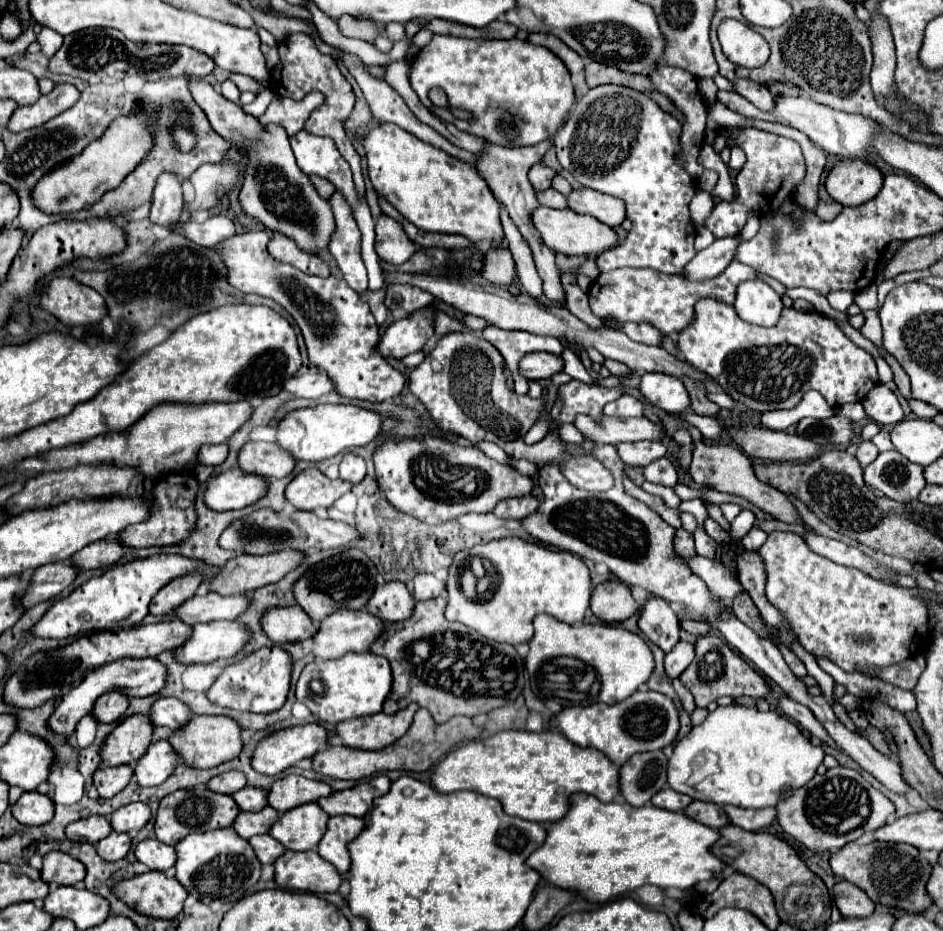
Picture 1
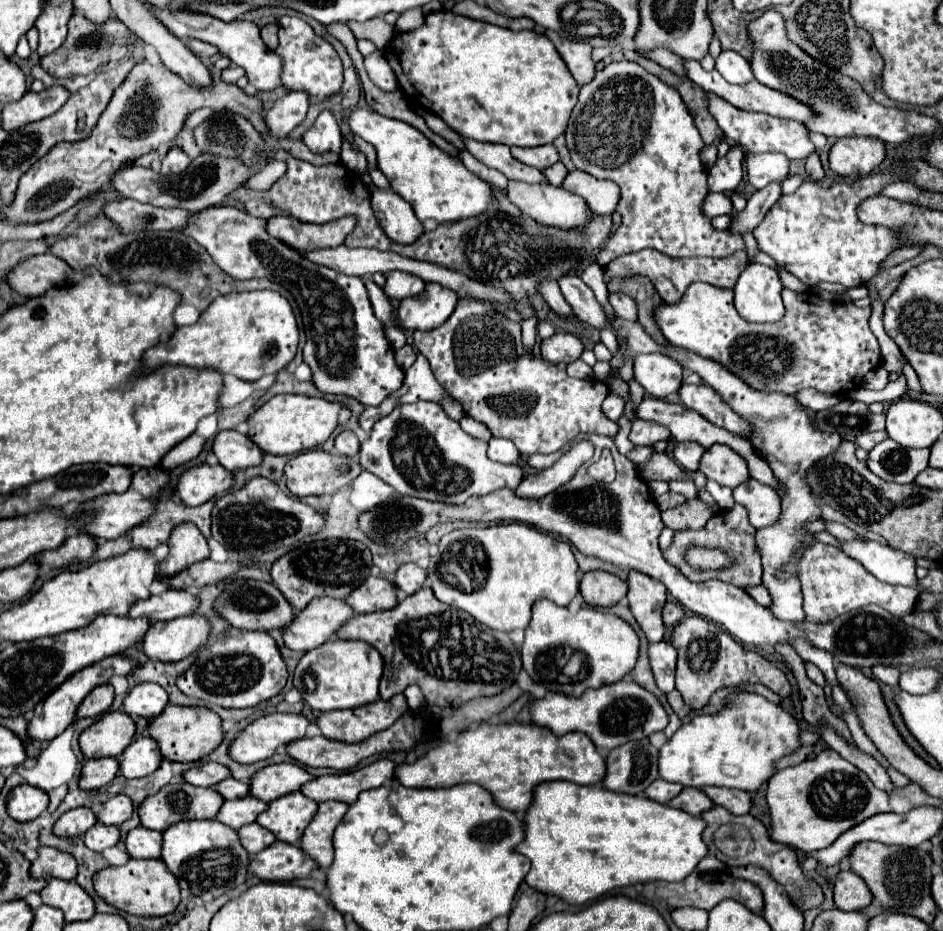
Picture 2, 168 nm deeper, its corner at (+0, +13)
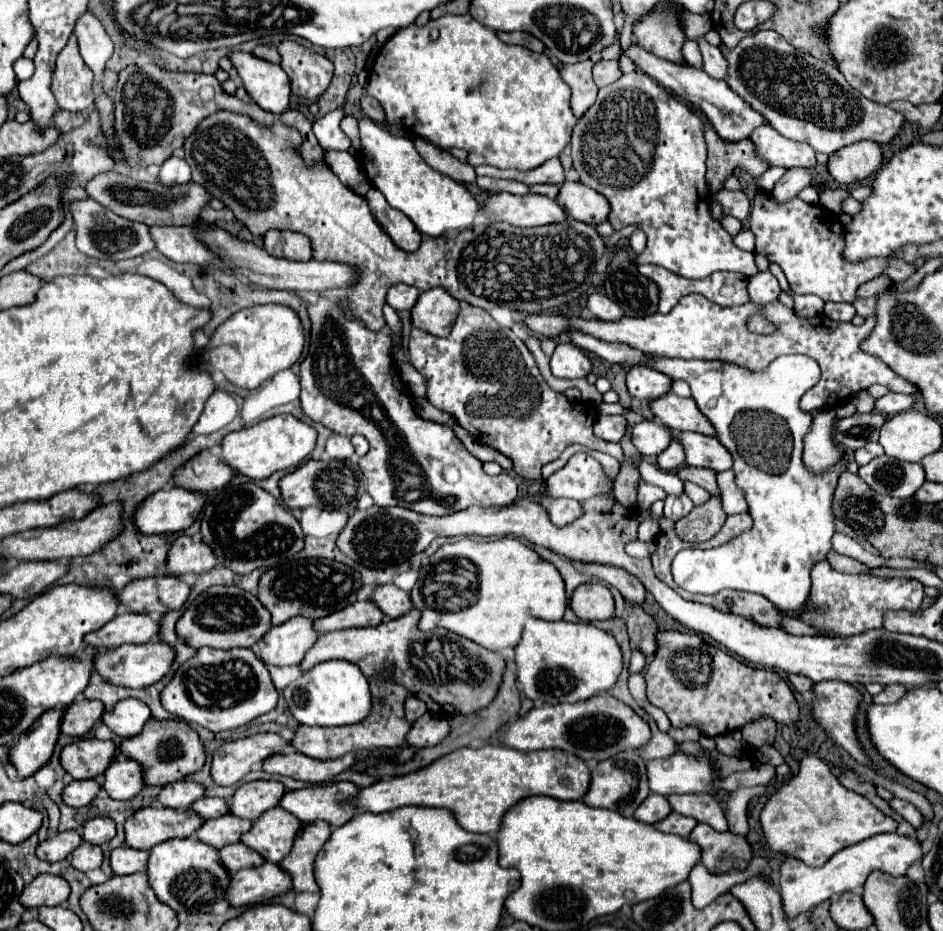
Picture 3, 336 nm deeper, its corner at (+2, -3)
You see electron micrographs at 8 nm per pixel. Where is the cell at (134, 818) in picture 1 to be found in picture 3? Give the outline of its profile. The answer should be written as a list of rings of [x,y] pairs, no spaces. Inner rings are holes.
[[[92,818],[84,822],[82,838],[90,844],[104,844],[116,836],[116,822],[110,818]]]

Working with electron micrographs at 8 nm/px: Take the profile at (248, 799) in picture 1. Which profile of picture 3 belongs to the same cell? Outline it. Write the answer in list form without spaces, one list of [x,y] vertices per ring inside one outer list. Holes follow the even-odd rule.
[[[200,798],[200,800],[196,800],[196,802],[192,804],[192,810],[198,812],[204,820],[230,814],[228,802],[226,802],[224,798]]]

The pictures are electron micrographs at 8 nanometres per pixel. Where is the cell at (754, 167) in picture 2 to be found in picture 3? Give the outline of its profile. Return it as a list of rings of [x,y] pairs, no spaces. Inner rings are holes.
[[[768,168],[764,174],[754,178],[754,188],[762,192],[770,192],[782,174],[786,174],[786,168]]]

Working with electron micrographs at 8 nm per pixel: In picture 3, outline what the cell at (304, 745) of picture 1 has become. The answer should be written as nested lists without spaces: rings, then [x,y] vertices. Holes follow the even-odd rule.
[[[254,734],[228,744],[222,744],[214,752],[212,776],[216,784],[232,786],[240,782],[254,764],[262,764],[272,754],[282,752],[290,742],[280,734]]]

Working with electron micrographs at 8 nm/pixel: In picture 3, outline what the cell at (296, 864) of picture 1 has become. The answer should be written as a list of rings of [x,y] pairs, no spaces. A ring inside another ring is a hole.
[[[264,862],[258,868],[238,870],[232,876],[228,902],[232,906],[248,906],[248,904],[262,904],[276,896],[282,896],[292,888],[290,874],[284,868],[272,862]]]

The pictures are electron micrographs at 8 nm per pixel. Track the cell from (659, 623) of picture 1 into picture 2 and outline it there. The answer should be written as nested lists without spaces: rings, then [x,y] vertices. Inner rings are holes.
[[[630,570],[628,572],[628,602],[630,610],[646,634],[648,642],[660,642],[664,638],[662,608],[666,604],[666,588],[654,578]]]

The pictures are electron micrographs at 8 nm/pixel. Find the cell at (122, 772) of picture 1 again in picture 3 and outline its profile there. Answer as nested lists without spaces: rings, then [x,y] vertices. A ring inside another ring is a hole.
[[[72,780],[64,788],[62,800],[72,808],[80,808],[80,806],[88,806],[100,792],[102,792],[102,784],[98,780]]]

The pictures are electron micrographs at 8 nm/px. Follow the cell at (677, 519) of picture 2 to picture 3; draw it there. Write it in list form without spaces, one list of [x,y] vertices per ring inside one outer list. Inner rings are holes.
[[[712,496],[706,504],[696,506],[688,516],[674,522],[674,530],[684,542],[704,542],[710,540],[724,524],[726,514],[722,512],[722,504],[716,496]]]

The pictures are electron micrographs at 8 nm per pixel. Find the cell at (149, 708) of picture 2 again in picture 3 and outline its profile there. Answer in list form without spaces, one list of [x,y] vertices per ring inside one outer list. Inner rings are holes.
[[[126,698],[126,700],[120,700],[112,712],[106,712],[102,716],[102,722],[110,726],[118,736],[132,738],[144,728],[144,724],[150,718],[152,718],[150,708],[142,700]]]

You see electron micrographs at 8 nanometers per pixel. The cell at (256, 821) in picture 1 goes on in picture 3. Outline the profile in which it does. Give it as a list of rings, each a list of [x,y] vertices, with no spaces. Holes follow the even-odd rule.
[[[226,814],[220,816],[216,820],[206,820],[202,824],[202,828],[196,832],[198,840],[214,846],[214,848],[224,848],[228,844],[236,844],[240,842],[240,836],[250,830],[252,822],[238,818],[234,814]]]

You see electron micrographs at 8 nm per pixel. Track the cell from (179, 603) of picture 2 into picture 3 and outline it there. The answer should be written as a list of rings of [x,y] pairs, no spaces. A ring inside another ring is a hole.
[[[120,605],[116,618],[104,624],[100,630],[90,632],[84,642],[96,648],[116,648],[122,644],[146,644],[160,632],[160,622],[148,614],[136,614]]]

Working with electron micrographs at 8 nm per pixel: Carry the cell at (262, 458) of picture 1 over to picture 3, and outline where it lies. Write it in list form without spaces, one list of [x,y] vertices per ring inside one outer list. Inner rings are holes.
[[[204,450],[190,458],[182,468],[174,472],[176,486],[184,486],[188,490],[210,492],[226,486],[238,472],[230,468],[222,458]]]

